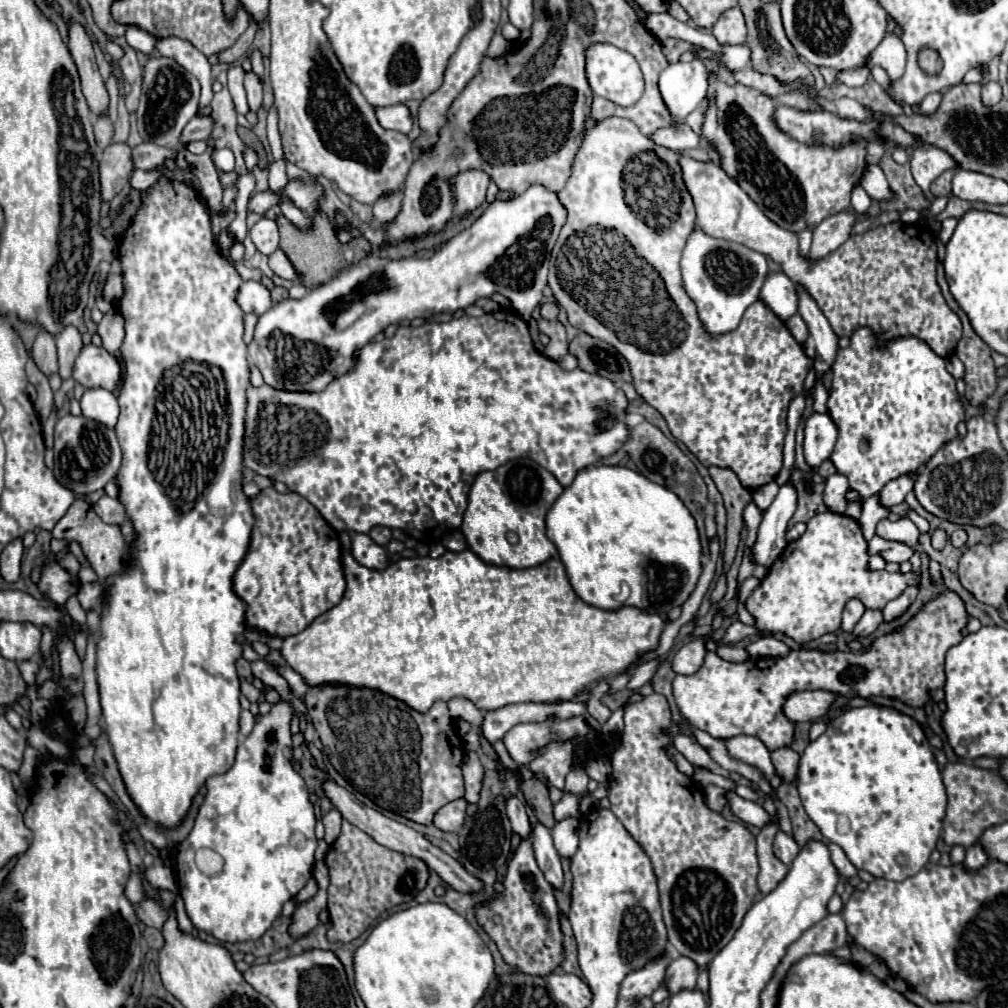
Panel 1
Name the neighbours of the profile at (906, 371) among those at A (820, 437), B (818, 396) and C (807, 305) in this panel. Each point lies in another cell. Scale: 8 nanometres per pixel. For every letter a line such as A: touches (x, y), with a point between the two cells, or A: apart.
A: touches (836, 430)
B: touches (826, 397)
C: touches (833, 361)

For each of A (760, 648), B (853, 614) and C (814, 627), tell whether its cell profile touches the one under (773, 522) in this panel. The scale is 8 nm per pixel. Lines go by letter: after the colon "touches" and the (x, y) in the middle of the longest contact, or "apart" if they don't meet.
A: apart
B: apart
C: touches (778, 555)

